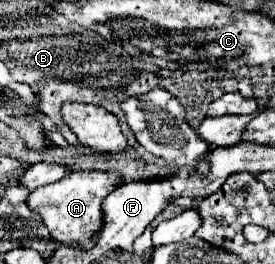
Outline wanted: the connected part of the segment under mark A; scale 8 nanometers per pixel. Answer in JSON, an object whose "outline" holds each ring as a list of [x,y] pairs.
{"outline":[[[72,172],[70,176],[36,188],[26,198],[26,204],[40,214],[44,226],[48,228],[50,236],[56,242],[68,244],[68,246],[82,246],[90,248],[94,234],[102,226],[102,200],[120,184],[120,174],[114,172]]]}

